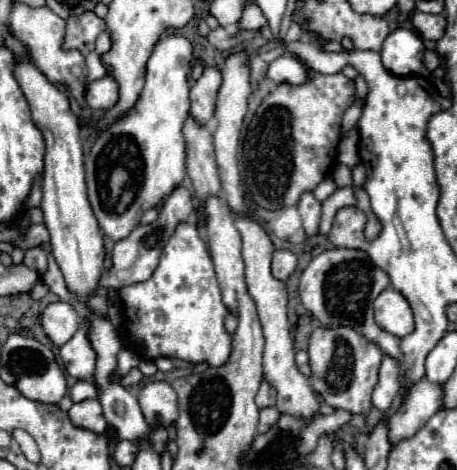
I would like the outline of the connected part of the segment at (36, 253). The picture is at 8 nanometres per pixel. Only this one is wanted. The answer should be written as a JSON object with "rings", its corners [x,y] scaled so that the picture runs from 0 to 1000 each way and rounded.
{"rings":[[[81,523],[81,528],[63,528],[63,532],[55,536],[50,562],[63,566],[63,570],[85,574],[90,583],[98,583],[98,574],[103,574],[103,536],[98,536],[94,528],[85,528],[85,523]]]}

